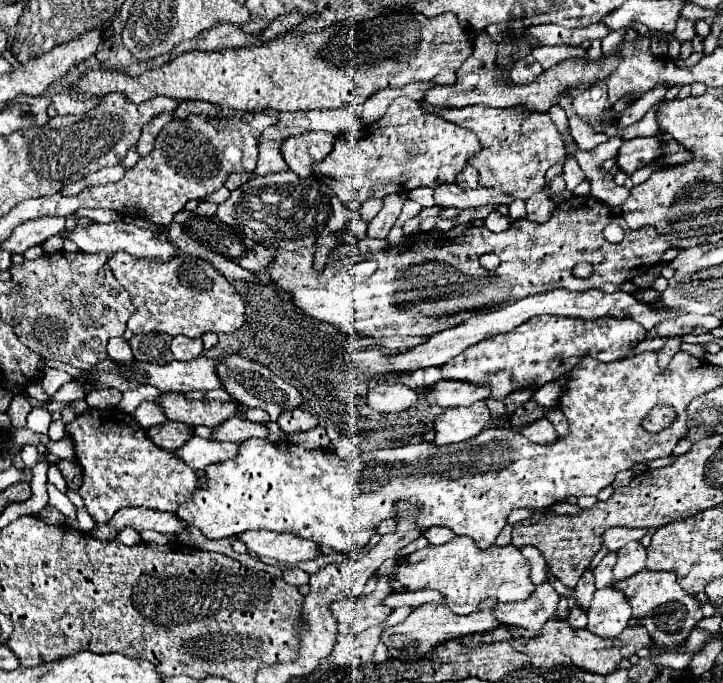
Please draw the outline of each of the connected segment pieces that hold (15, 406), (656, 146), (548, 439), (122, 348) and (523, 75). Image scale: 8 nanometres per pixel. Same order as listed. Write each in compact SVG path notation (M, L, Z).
M14 396L12 402L10 402L10 408L8 408L8 416L10 416L10 422L12 422L12 428L24 428L26 424L26 416L28 412L32 410L32 406L26 402L24 396Z
M648 136L648 138L634 138L634 140L624 140L618 152L618 166L626 172L632 174L634 170L652 164L662 150L662 140L660 136Z
M540 418L528 426L522 426L520 432L534 444L554 444L558 440L558 434L548 418Z
M110 338L108 340L108 358L116 364L124 364L124 362L134 360L132 350L124 338Z
M526 56L520 62L514 64L514 68L510 70L510 78L516 84L530 84L534 82L538 76L542 74L542 66L534 60L534 56Z

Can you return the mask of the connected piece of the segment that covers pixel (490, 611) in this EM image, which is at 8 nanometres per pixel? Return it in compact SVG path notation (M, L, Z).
M486 598L480 604L480 608L468 616L458 616L448 606L424 606L424 608L420 606L420 608L412 610L412 614L404 622L392 626L390 630L386 628L382 632L382 642L386 644L388 654L392 658L398 658L402 662L416 662L416 660L422 660L424 656L428 656L440 642L448 642L452 638L462 638L466 634L488 634L496 628L510 630L510 626L502 624L494 616L494 608L496 608L496 598Z

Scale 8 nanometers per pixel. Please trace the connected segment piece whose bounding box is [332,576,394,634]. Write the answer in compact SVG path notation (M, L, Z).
M380 578L376 584L376 590L366 596L356 598L342 598L332 602L332 614L338 620L338 632L340 634L360 634L370 626L376 626L384 622L386 616L390 616L390 608L384 604L384 600L394 594L388 586L388 578Z

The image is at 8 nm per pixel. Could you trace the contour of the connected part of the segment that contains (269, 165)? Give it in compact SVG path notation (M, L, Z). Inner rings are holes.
M262 142L258 146L258 166L254 168L254 176L268 176L274 172L288 170L284 158L280 158L280 142Z

